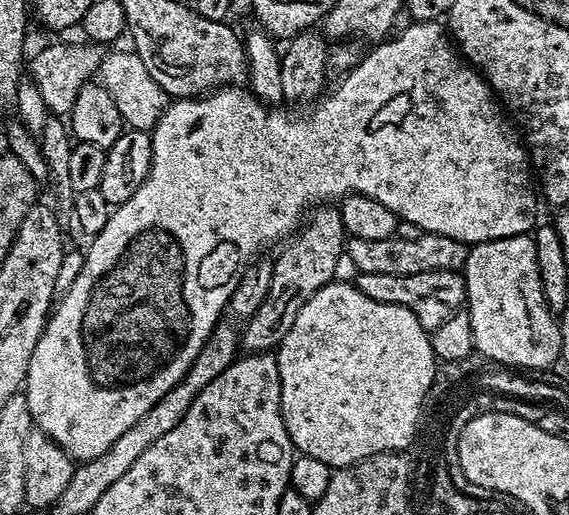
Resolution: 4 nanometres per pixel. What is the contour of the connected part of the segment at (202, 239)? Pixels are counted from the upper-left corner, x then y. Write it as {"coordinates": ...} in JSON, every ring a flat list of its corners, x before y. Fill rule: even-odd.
{"coordinates":[[433,20,415,22,399,37,387,39,371,48,374,49,371,52,369,49,362,60,335,83,338,85,334,89,329,89,330,96,328,92,311,107,315,107,311,112,285,112,285,107,267,106,242,86,227,86,201,98,178,98,167,103,152,129,152,166,148,170,148,178,144,178,140,190,136,190,128,202,117,205,111,211,108,226,104,226,104,230,89,241,90,249,85,249,86,261,80,274,51,311,46,328,40,334,40,342,36,342,36,350,32,350,32,362,28,362,24,391,35,429,63,448,71,460,81,462,96,458,96,454,104,454,104,450,108,450,108,446,112,446,112,442,116,442,128,426,144,418,144,414,148,414,148,410,152,410,152,406,156,406,156,402,164,398,176,382,180,382,214,327,223,319,244,266,265,253,262,251,269,244,277,245,285,241,299,227,308,210,315,206,323,202,338,202,343,196,351,194,368,196,388,206,388,210,395,212,399,220,416,222,423,232,444,234,467,246,509,236,524,236,535,227,539,219,540,200,532,183,532,165,523,137,508,119,493,88,482,79,481,72,460,55,447,29]]}

